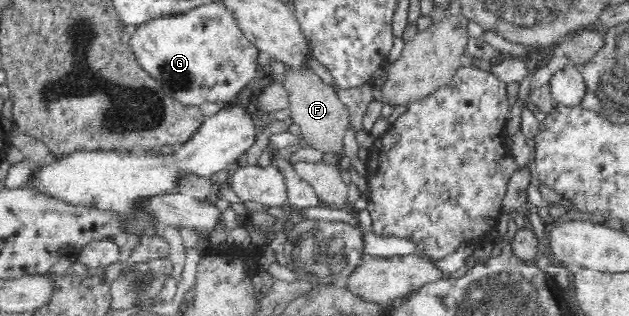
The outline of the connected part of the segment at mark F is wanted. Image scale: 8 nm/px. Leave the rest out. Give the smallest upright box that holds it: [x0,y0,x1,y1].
[283,62,349,153]

